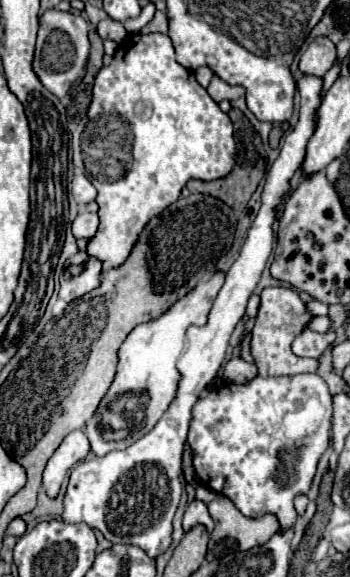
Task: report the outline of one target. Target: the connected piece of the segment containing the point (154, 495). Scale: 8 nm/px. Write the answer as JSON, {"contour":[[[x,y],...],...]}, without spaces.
{"contour":[[[304,75],[304,79],[298,81],[298,89],[302,95],[300,121],[294,127],[294,131],[284,137],[282,151],[278,159],[274,161],[268,173],[266,185],[264,185],[262,207],[250,227],[250,233],[240,251],[240,257],[226,273],[226,281],[212,305],[208,323],[204,327],[188,329],[186,337],[190,339],[190,343],[186,345],[182,357],[178,359],[180,383],[178,383],[178,391],[176,391],[172,405],[162,415],[162,419],[156,423],[156,427],[150,433],[146,433],[140,441],[136,441],[134,445],[122,451],[112,451],[106,457],[94,457],[90,461],[82,461],[70,473],[62,519],[66,523],[86,523],[92,529],[98,529],[112,543],[136,545],[144,549],[148,557],[152,559],[166,553],[172,543],[172,517],[182,497],[182,483],[180,483],[182,453],[188,441],[192,405],[196,405],[200,393],[208,387],[208,383],[218,375],[220,367],[224,367],[226,363],[228,339],[236,323],[244,317],[248,297],[252,295],[256,283],[260,281],[264,265],[272,253],[274,209],[280,205],[280,199],[288,193],[288,181],[294,175],[294,171],[300,167],[300,163],[304,161],[304,149],[314,131],[312,117],[322,101],[320,97],[322,79]]]}

